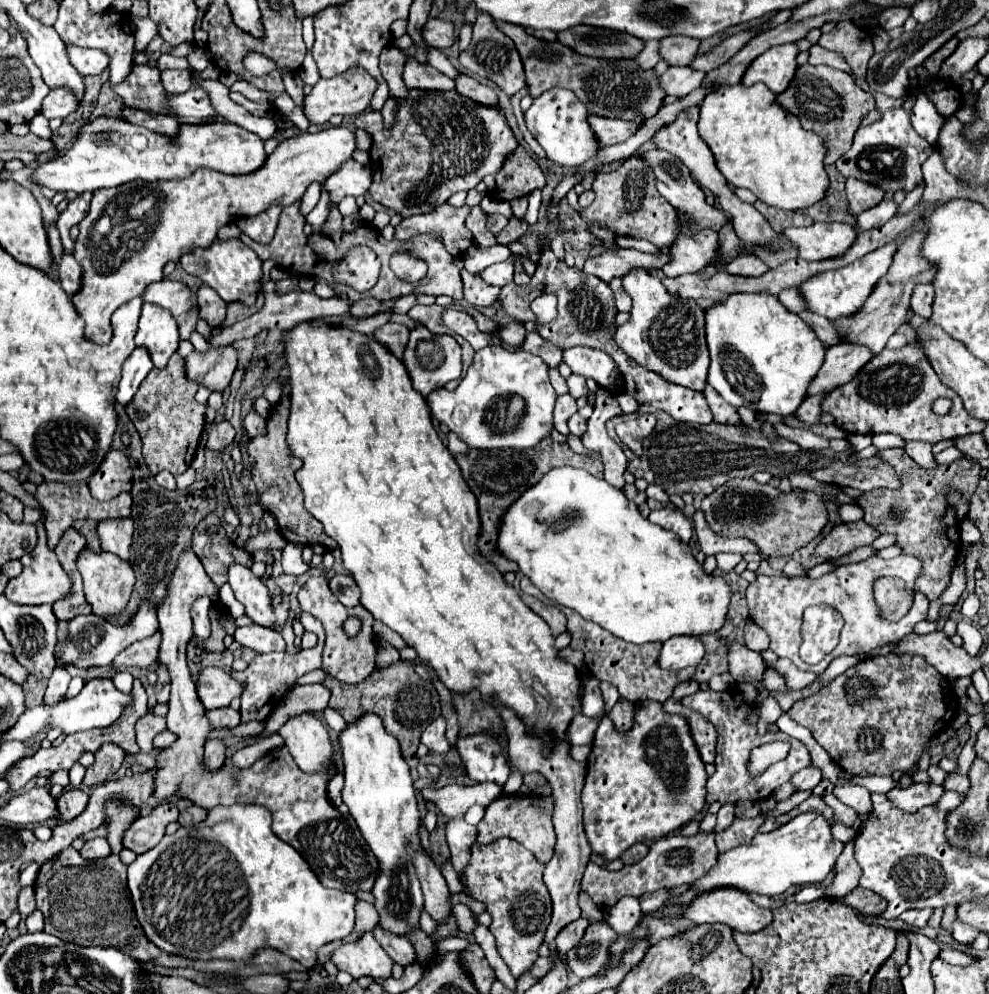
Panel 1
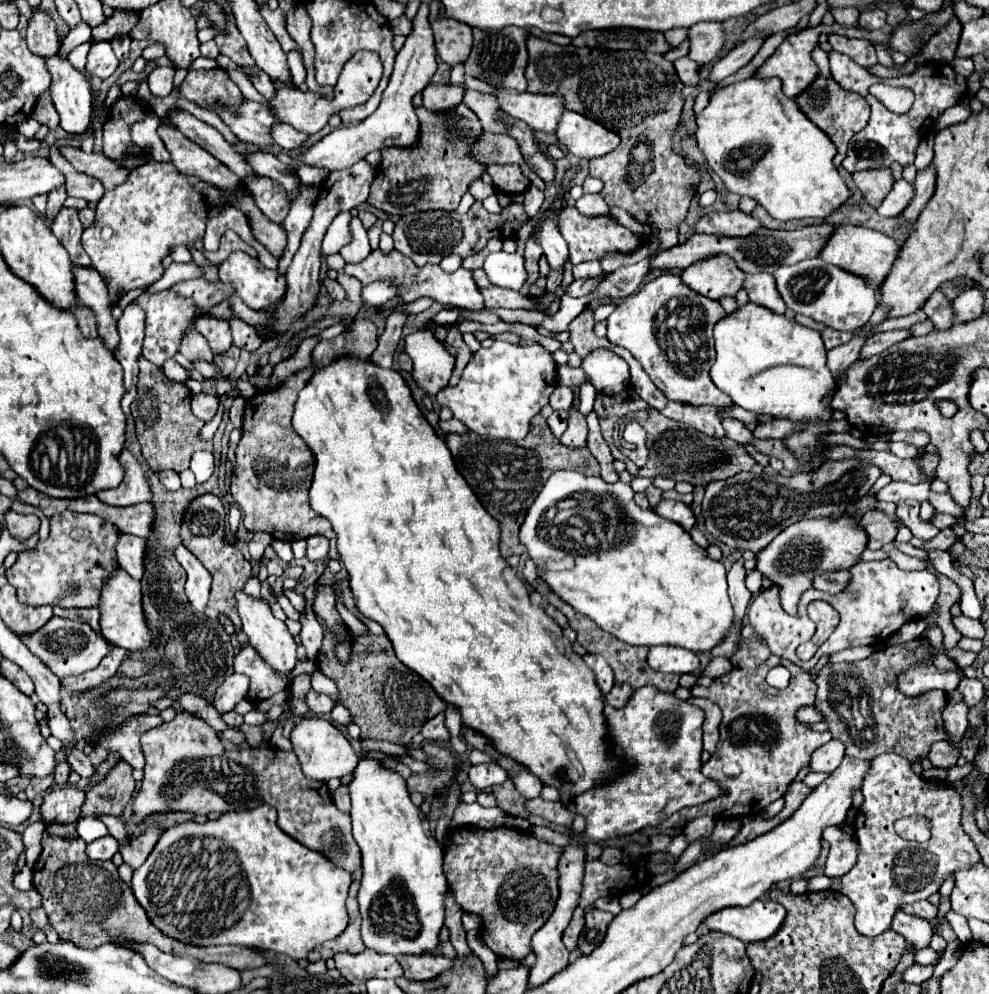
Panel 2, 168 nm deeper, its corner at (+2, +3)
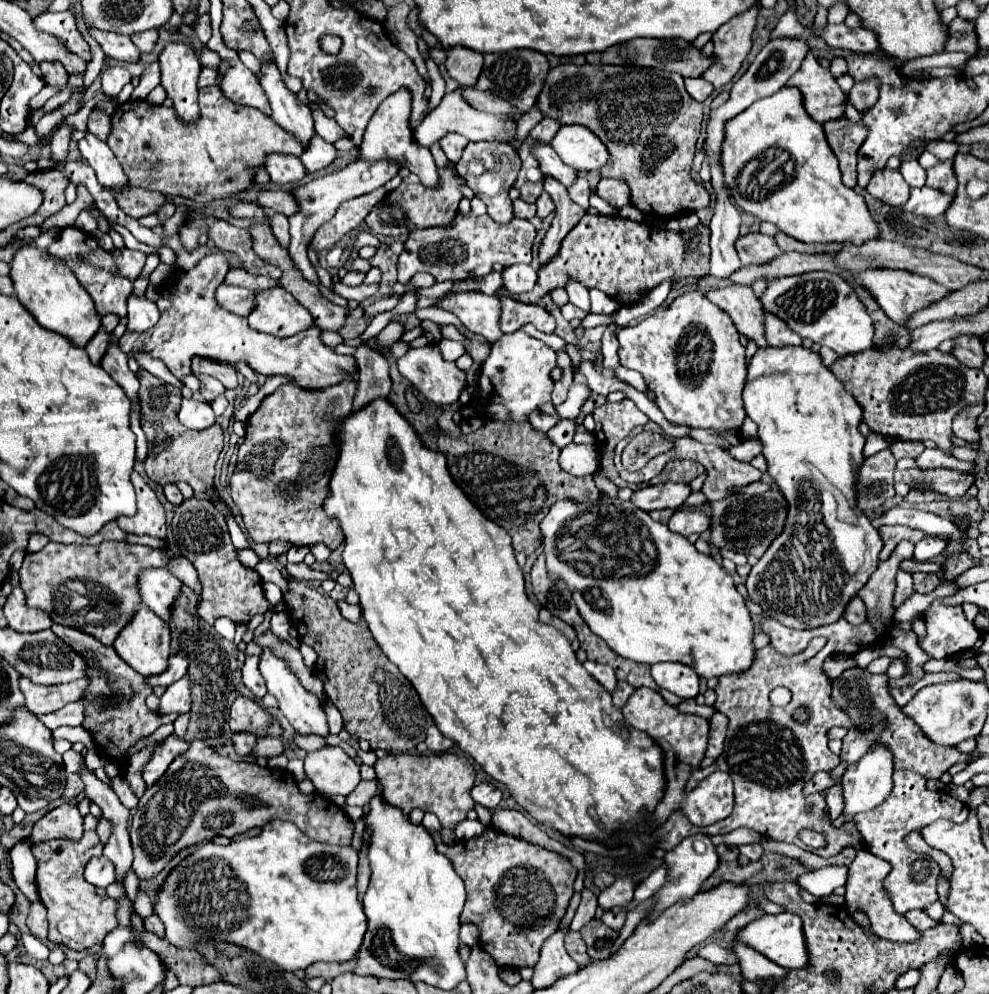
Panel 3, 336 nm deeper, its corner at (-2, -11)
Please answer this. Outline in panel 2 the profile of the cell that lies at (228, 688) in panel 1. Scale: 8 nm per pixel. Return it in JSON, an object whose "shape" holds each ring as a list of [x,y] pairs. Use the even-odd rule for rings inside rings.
{"shape":[[[230,674],[226,676],[224,684],[220,686],[216,700],[214,700],[214,708],[220,714],[226,714],[230,710],[234,710],[234,706],[244,700],[248,696],[248,676],[244,674]]]}

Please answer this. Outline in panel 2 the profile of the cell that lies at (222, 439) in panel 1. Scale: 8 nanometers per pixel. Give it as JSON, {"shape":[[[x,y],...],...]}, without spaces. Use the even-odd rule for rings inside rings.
{"shape":[[[200,392],[200,394],[194,394],[192,400],[190,400],[190,410],[196,418],[204,420],[204,422],[210,422],[216,414],[216,408],[218,408],[218,396],[216,394],[206,394],[206,392]]]}

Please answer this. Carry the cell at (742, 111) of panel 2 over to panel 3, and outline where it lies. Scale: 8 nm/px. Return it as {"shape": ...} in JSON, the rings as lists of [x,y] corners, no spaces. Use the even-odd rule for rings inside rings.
{"shape":[[[780,88],[776,94],[754,102],[748,110],[734,116],[724,126],[724,140],[720,148],[720,166],[730,196],[742,212],[748,212],[760,220],[772,222],[780,232],[802,242],[854,242],[876,238],[876,222],[866,208],[866,202],[852,188],[846,188],[840,180],[836,156],[832,154],[822,126],[808,118],[802,106],[800,92],[796,88]],[[792,160],[792,172],[786,172],[786,162]]]}

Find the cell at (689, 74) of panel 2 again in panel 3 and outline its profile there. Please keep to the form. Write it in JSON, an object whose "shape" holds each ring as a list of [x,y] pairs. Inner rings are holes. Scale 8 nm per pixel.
{"shape":[[[702,76],[700,78],[686,78],[686,90],[688,94],[698,100],[698,102],[704,102],[712,92],[714,92],[714,86],[710,82],[706,82]]]}

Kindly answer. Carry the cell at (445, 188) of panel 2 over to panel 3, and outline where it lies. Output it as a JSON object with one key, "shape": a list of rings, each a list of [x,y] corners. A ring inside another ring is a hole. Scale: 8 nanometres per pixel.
{"shape":[[[454,164],[438,168],[438,186],[426,188],[420,184],[416,174],[410,174],[402,180],[402,184],[388,192],[386,198],[368,214],[366,224],[372,228],[374,234],[382,234],[388,238],[398,238],[410,234],[416,228],[432,228],[432,226],[448,226],[458,214],[458,202],[462,200],[462,186],[464,180],[458,178],[454,172]],[[460,180],[460,182],[458,182]]]}

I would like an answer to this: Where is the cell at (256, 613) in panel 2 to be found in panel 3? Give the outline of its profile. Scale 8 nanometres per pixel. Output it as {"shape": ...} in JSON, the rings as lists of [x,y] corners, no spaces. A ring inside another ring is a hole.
{"shape":[[[264,646],[264,648],[262,648],[262,654],[260,654],[260,666],[258,666],[258,670],[260,670],[260,674],[262,674],[264,680],[266,680],[268,692],[278,698],[282,714],[284,714],[284,716],[288,718],[288,722],[296,728],[296,732],[300,732],[300,734],[310,734],[310,732],[314,732],[314,734],[320,734],[320,736],[326,736],[326,734],[328,734],[326,714],[324,714],[324,710],[320,708],[320,700],[318,700],[314,694],[310,694],[310,692],[300,684],[298,676],[290,670],[290,664],[288,664],[284,658],[276,656],[270,648]]]}

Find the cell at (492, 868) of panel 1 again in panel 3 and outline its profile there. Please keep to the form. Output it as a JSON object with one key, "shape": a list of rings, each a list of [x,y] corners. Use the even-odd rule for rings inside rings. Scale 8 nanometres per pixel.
{"shape":[[[488,828],[482,836],[472,840],[460,840],[450,846],[438,844],[438,852],[452,862],[456,874],[464,880],[466,904],[460,922],[472,922],[480,928],[480,948],[486,950],[500,968],[534,968],[542,942],[558,930],[570,896],[574,894],[574,880],[578,870],[570,864],[570,860],[494,828]]]}

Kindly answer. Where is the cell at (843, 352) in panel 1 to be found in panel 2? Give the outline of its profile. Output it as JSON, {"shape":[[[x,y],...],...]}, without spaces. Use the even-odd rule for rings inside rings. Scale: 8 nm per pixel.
{"shape":[[[910,328],[890,330],[890,332],[878,332],[878,334],[874,334],[874,336],[866,342],[866,346],[862,348],[860,358],[870,358],[870,356],[874,356],[874,354],[880,354],[880,352],[884,352],[886,348],[902,342],[902,340],[908,338],[908,336],[912,336],[912,334],[910,334]]]}

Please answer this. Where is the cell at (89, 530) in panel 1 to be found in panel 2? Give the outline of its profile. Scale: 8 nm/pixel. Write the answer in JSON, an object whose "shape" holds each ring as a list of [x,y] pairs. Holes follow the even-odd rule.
{"shape":[[[62,512],[50,518],[50,536],[40,540],[32,550],[18,554],[18,560],[8,568],[8,582],[16,588],[18,600],[30,606],[62,606],[62,608],[96,608],[104,580],[118,568],[116,540],[120,530],[92,514]],[[96,566],[96,588],[94,588]]]}

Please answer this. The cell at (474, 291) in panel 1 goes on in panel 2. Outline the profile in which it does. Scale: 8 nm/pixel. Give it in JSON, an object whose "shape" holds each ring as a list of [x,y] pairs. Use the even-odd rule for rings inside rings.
{"shape":[[[474,270],[472,274],[474,274],[476,284],[480,286],[480,292],[482,292],[488,308],[524,308],[524,310],[534,310],[536,308],[532,296],[522,294],[522,292],[514,292],[514,290],[508,290],[508,288],[494,286],[486,278],[484,270]]]}

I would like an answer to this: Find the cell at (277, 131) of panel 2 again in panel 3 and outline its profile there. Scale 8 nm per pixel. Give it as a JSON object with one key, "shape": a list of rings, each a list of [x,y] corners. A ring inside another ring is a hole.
{"shape":[[[314,134],[308,142],[308,150],[300,154],[300,160],[308,172],[316,172],[316,170],[326,168],[334,160],[334,156],[336,156],[334,146],[322,140],[318,134]]]}

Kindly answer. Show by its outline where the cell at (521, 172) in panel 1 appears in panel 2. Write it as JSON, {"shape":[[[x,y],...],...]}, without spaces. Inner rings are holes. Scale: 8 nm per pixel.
{"shape":[[[494,164],[488,166],[486,172],[492,176],[496,189],[507,194],[523,193],[530,186],[530,180],[522,176],[521,168],[517,164]]]}

